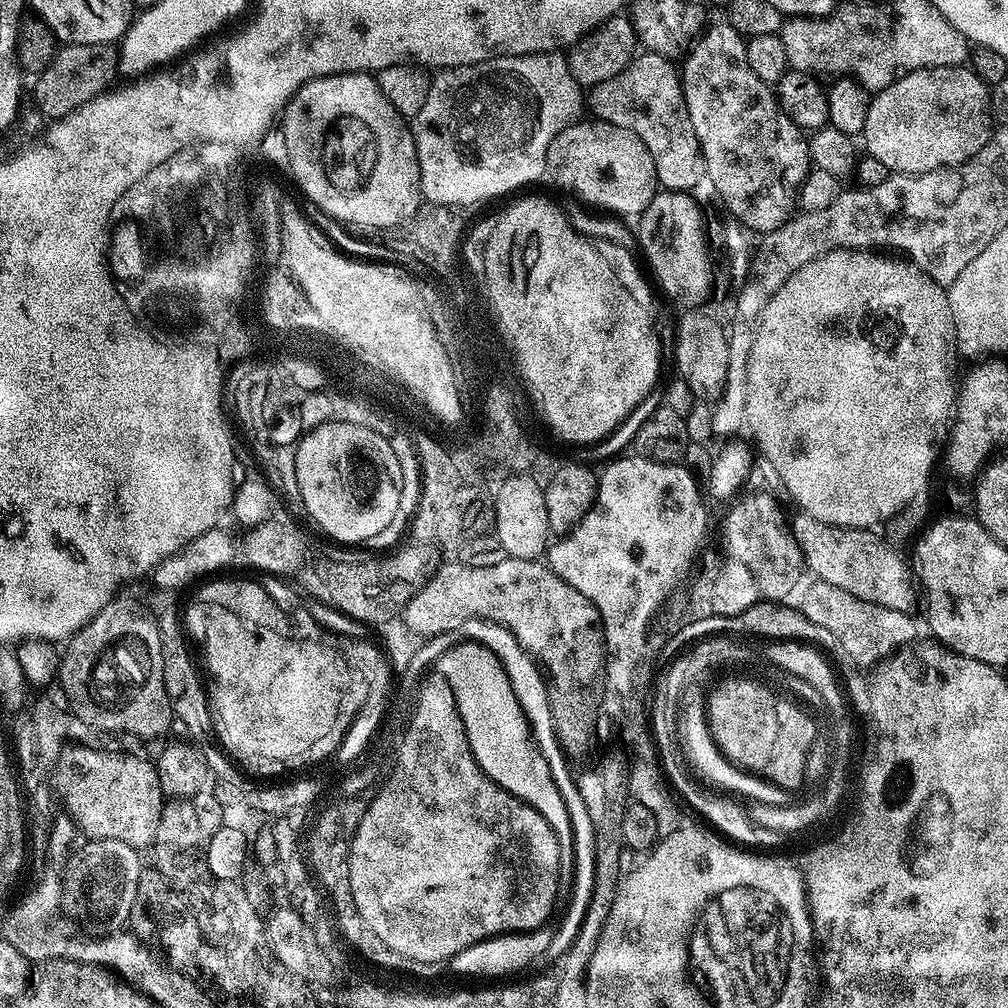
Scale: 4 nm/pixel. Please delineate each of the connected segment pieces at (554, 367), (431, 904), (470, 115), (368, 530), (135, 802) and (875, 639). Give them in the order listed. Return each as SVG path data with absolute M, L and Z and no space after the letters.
M528 196L517 204L509 206L505 212L499 213L499 220L494 232L490 234L485 244L488 250L488 279L492 289L492 301L500 312L508 337L515 344L516 352L520 355L521 368L531 385L532 394L540 407L544 407L544 414L552 421L552 427L563 433L563 436L572 438L572 446L593 445L611 435L617 427L631 414L636 406L650 392L657 387L656 379L660 376L660 360L662 353L658 336L653 328L653 317L648 316L646 307L635 300L632 294L619 284L610 267L603 258L603 251L596 249L588 240L583 240L581 233L572 227L571 219L567 218L559 207L548 200L539 200L536 196Z
M432 670L424 682L422 711L417 713L414 730L408 738L406 750L400 756L400 768L394 773L392 784L386 785L384 792L369 802L365 816L361 818L352 840L348 856L350 890L354 906L364 920L364 926L372 930L390 950L397 951L406 958L424 963L442 963L451 956L459 956L462 950L480 940L503 936L510 932L530 932L534 928L547 925L548 915L556 904L556 891L560 888L560 859L562 853L558 840L554 838L554 830L550 830L546 818L542 818L538 810L534 810L502 786L498 786L480 769L470 750L470 742L464 729L462 714L458 710L458 702L454 698L454 690L439 670Z
M560 52L495 56L486 62L437 71L432 76L430 94L426 94L422 110L410 120L423 199L430 204L480 206L483 200L492 200L523 184L534 183L540 175L545 175L550 142L562 130L577 123L585 108L582 85L570 75L567 59Z
M334 420L328 425L319 425L313 436L304 443L304 464L294 469L294 476L300 500L312 515L313 522L326 535L344 544L363 545L374 534L396 524L402 479L400 460L391 449L390 442L374 430Z
M76 746L72 757L67 758L67 779L63 781L68 793L68 808L76 813L80 823L76 826L85 837L93 840L117 840L126 842L131 848L144 850L156 839L158 818L164 809L166 798L160 791L160 779L151 763L139 760L136 756L119 756L116 752L104 750L99 756L87 752L84 747Z
M812 582L805 590L804 597L798 601L798 607L806 614L806 618L810 618L810 622L818 622L818 626L830 630L830 634L838 638L839 651L845 652L852 664L857 661L868 663L876 660L877 656L883 656L894 646L911 645L916 636L916 624L909 613L854 598L854 594L838 590L838 586Z

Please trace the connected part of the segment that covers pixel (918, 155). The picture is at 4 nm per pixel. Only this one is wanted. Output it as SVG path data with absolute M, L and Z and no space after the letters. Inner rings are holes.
M971 67L914 70L872 96L870 114L866 114L866 126L862 133L863 151L878 158L878 162L882 162L889 173L902 176L926 174L930 170L958 166L974 158L974 154L986 146L994 131L992 118L994 111L989 85Z

